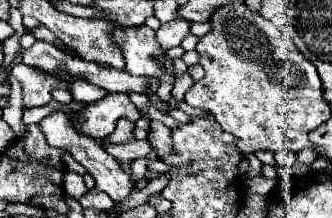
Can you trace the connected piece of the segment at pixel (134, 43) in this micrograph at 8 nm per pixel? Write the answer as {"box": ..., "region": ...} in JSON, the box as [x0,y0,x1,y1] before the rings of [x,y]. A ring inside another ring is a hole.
{"box":[111,25,173,77],"region":[[[146,25],[116,28],[111,39],[121,47],[121,53],[127,63],[127,73],[131,75],[149,75],[161,77],[163,73],[173,73],[173,61],[167,53],[163,53],[155,39],[155,31]]]}

